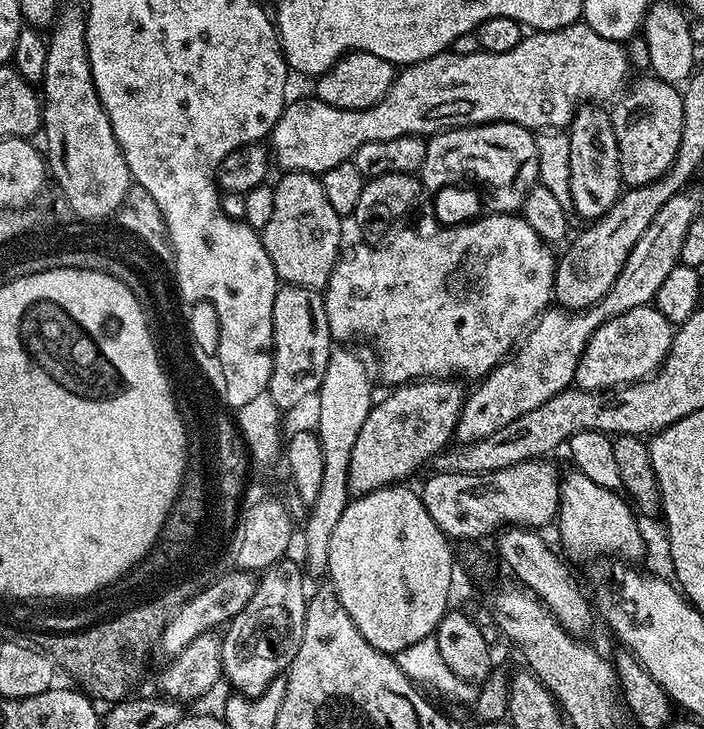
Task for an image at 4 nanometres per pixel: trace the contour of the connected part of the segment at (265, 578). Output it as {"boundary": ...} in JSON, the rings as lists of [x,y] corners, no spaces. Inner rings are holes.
{"boundary":[[[292,558],[279,560],[259,573],[256,589],[246,606],[223,633],[221,666],[223,679],[233,684],[239,695],[260,696],[274,678],[284,676],[302,646],[302,630],[310,596],[304,593],[306,572]]]}

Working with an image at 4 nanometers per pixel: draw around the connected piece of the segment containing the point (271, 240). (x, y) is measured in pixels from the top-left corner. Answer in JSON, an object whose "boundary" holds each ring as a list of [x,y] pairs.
{"boundary":[[[284,172],[281,177],[280,181],[275,181],[274,211],[270,222],[266,222],[266,226],[260,232],[260,240],[266,246],[266,254],[270,254],[270,262],[274,262],[277,281],[322,290],[328,285],[336,261],[342,255],[342,247],[340,248],[342,218],[326,199],[326,190],[322,190],[319,175],[310,172]]]}

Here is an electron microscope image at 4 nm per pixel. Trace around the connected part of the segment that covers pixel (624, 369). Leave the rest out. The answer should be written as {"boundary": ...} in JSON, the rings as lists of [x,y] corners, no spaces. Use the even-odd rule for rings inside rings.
{"boundary":[[[654,306],[626,310],[610,318],[586,342],[582,358],[578,362],[575,387],[586,392],[598,392],[605,388],[618,388],[622,384],[633,384],[651,376],[666,358],[672,345],[674,326]]]}

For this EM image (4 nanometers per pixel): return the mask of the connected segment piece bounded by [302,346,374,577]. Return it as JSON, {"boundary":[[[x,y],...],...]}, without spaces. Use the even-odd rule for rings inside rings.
{"boundary":[[[340,346],[333,351],[318,393],[320,405],[316,408],[314,431],[320,438],[324,454],[324,473],[322,474],[322,490],[318,492],[318,498],[309,507],[308,517],[302,524],[304,526],[302,564],[309,577],[323,577],[328,571],[330,537],[334,535],[338,518],[342,518],[342,510],[346,510],[350,499],[348,490],[350,454],[354,450],[354,442],[358,442],[362,422],[366,422],[374,403],[372,380],[368,377],[368,368],[364,365],[363,358],[355,356],[348,348],[351,347]]]}

